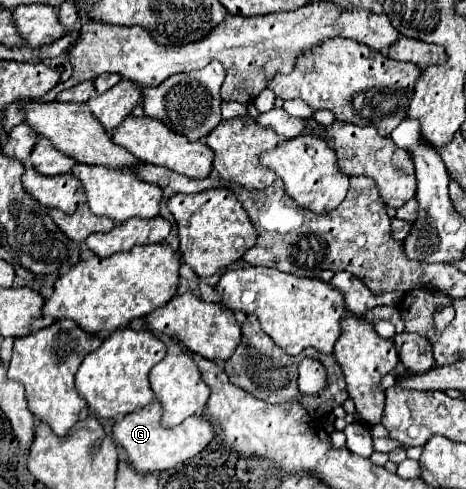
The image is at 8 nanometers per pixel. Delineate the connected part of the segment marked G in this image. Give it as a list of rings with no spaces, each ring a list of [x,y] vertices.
[[[154,400],[148,406],[124,416],[112,428],[114,440],[128,452],[128,460],[138,472],[160,472],[174,468],[176,464],[194,458],[214,438],[214,428],[204,416],[190,416],[176,428],[164,428],[160,420],[162,420],[162,406],[158,400]]]

